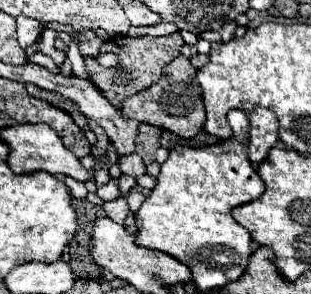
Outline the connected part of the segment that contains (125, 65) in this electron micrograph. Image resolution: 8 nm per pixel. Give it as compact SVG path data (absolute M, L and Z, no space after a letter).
M179 31L165 35L165 37L149 37L149 35L145 35L145 37L115 37L115 39L109 39L101 47L101 53L107 53L107 51L117 53L119 59L121 59L119 67L103 69L97 63L97 57L85 57L85 65L87 65L87 71L91 73L93 83L101 89L101 93L109 99L109 103L113 107L121 109L121 103L123 103L125 97L135 95L141 89L151 87L151 83L155 83L155 79L161 77L161 69L167 63L171 63L175 57L179 57L179 49L181 49L183 43L185 41L183 41Z

